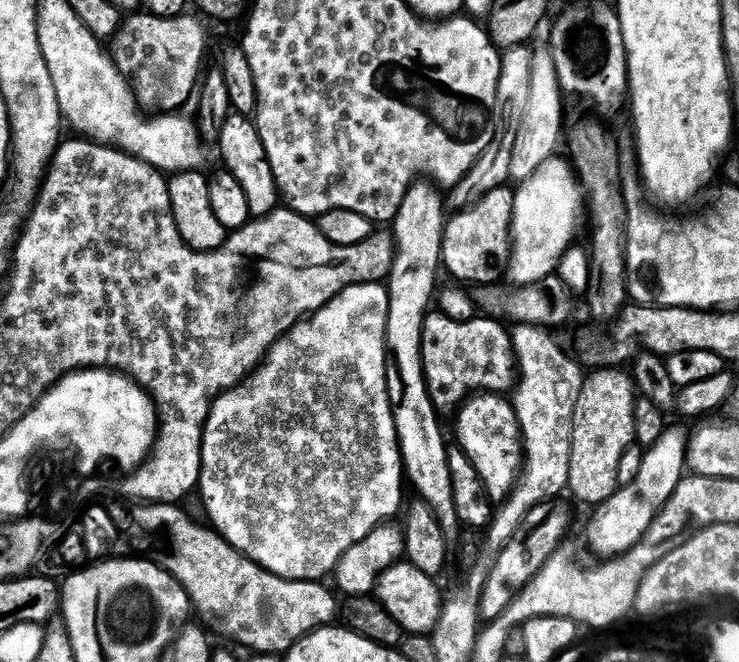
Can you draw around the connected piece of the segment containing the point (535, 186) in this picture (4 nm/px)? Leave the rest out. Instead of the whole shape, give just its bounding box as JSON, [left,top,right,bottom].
[512,156,584,284]

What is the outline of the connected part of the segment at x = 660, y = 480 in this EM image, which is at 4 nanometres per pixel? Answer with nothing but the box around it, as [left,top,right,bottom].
[588,427,689,558]

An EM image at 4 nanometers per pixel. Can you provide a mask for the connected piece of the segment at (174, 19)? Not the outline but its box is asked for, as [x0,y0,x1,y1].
[119,14,208,114]

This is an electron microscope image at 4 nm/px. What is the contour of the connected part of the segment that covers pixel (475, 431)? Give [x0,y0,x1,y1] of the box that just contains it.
[456,394,526,502]

